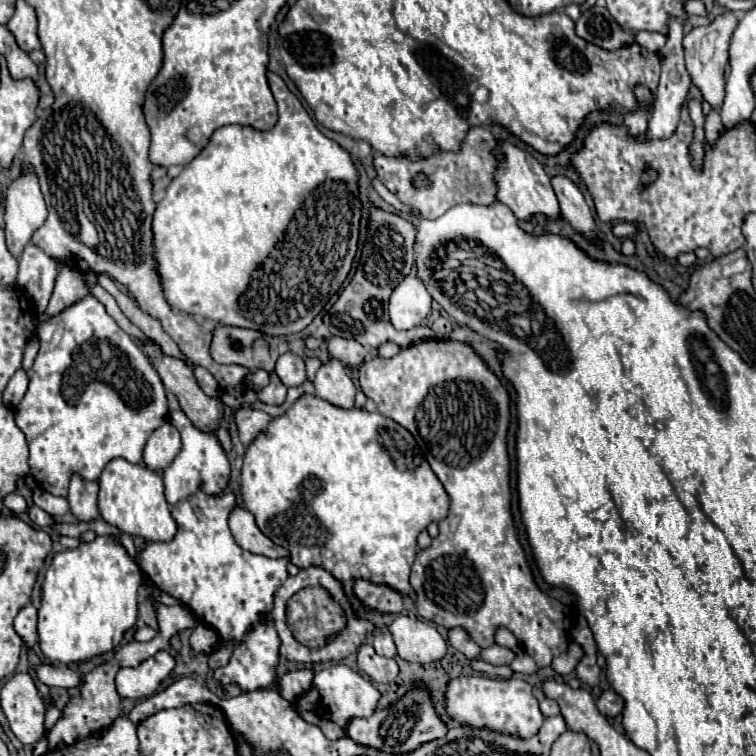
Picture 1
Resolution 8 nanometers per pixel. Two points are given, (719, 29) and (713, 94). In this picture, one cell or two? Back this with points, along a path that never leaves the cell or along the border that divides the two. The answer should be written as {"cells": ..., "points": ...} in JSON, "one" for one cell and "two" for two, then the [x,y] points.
{"cells":"one","points":[[716,62]]}

